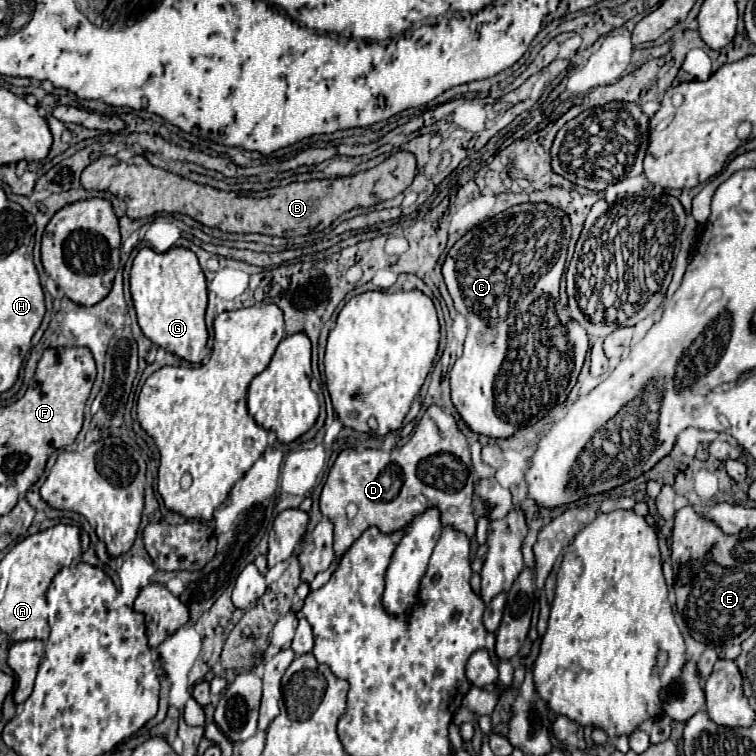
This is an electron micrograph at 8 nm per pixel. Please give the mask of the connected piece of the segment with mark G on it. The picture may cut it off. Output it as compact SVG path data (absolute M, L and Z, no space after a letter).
M141 248L131 268L131 296L137 310L137 320L143 334L159 348L199 364L207 354L207 284L197 256L187 248L169 248L167 252L155 252Z

